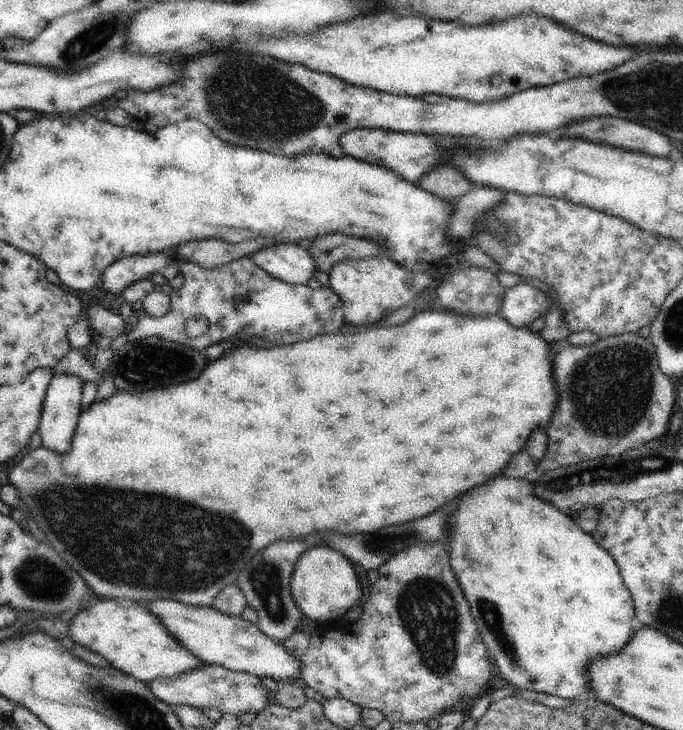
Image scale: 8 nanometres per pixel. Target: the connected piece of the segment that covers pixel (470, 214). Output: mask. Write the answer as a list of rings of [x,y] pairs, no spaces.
[[[478,186],[462,198],[452,199],[452,216],[448,222],[445,236],[450,236],[456,243],[465,242],[472,235],[473,221],[489,210],[498,208],[506,192],[498,188]]]

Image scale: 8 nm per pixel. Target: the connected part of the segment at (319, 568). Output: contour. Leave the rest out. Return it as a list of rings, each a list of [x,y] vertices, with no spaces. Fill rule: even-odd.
[[[330,548],[308,550],[294,566],[290,588],[291,595],[302,614],[317,625],[344,616],[354,604],[359,604],[362,596],[362,588],[353,563],[344,554]]]

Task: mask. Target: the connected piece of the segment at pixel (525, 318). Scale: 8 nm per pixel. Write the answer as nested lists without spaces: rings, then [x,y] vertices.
[[[526,283],[506,291],[498,315],[514,328],[528,328],[535,320],[545,317],[547,310],[548,296]]]

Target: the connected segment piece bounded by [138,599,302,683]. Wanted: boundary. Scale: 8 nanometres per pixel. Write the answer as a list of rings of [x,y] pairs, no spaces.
[[[170,599],[154,600],[154,602],[138,601],[138,604],[146,606],[154,616],[158,616],[166,626],[166,630],[170,632],[170,636],[176,638],[180,646],[190,650],[205,664],[220,665],[233,671],[244,671],[260,678],[268,676],[279,683],[297,682],[302,672],[302,662],[294,654],[288,654],[282,642],[262,634],[257,623],[246,621],[241,616],[233,617],[222,614],[216,608],[197,607]]]

